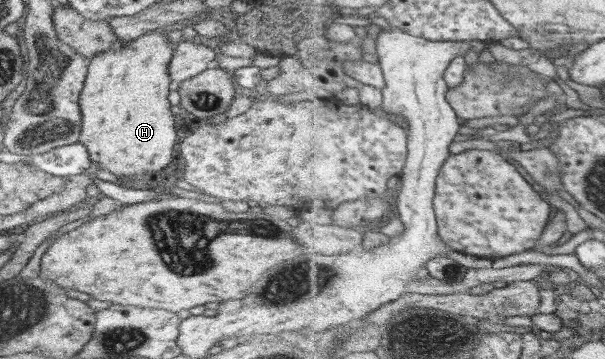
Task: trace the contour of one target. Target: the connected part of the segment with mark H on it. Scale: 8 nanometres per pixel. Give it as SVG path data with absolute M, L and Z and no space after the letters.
M146 31L135 39L124 42L122 47L108 49L94 55L87 61L87 71L80 91L78 106L81 114L78 142L86 147L90 163L97 163L98 169L105 169L117 178L130 178L141 173L155 173L171 161L177 145L173 128L173 114L167 100L169 93L168 61L173 49L166 36L159 32Z

